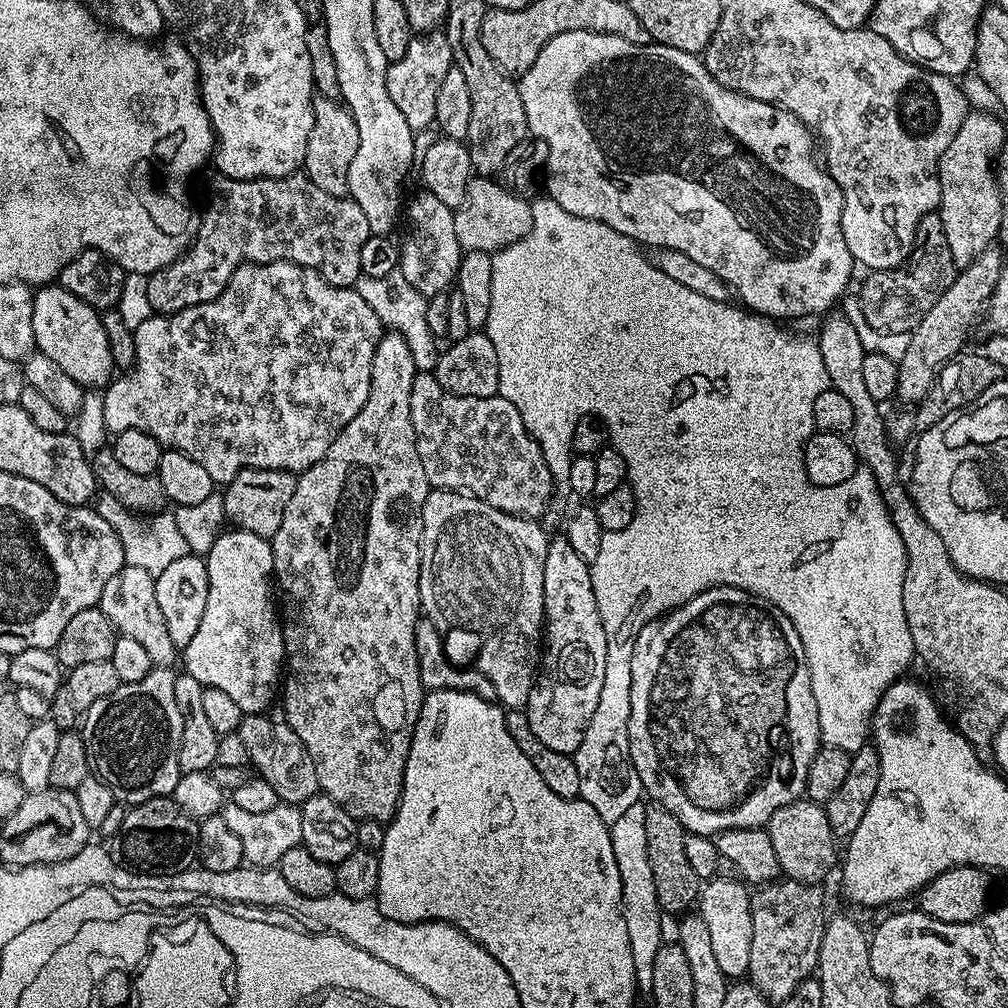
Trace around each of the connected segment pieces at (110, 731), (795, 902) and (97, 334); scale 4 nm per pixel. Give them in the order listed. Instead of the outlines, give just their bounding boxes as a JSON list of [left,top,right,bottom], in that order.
[[80,667,183,806],[747,879,826,1002],[33,282,114,390]]

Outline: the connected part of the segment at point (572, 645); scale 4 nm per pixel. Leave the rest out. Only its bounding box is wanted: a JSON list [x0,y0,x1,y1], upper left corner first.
[528,534,606,754]

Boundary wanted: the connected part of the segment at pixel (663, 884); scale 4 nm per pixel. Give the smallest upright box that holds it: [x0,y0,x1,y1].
[646,803,702,914]

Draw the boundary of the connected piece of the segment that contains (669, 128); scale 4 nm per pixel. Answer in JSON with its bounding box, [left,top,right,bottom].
[518,28,854,318]

